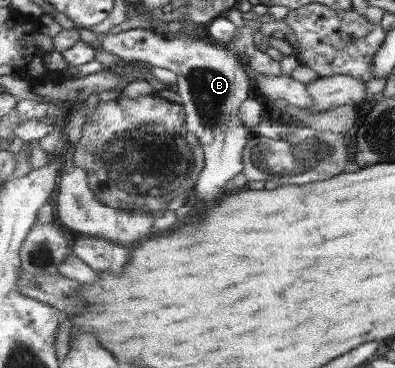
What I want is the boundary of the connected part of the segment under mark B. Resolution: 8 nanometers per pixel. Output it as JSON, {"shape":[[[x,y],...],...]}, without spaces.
{"shape":[[[253,19],[245,21],[244,27],[240,28],[234,36],[234,41],[228,45],[211,41],[207,37],[191,40],[189,37],[174,35],[167,38],[166,36],[155,33],[151,28],[131,29],[129,31],[119,32],[117,34],[107,34],[99,38],[103,50],[118,56],[121,63],[146,63],[150,67],[167,68],[175,72],[178,76],[178,83],[175,90],[181,97],[181,104],[185,107],[187,114],[187,127],[199,138],[203,151],[206,154],[206,167],[201,171],[197,181],[196,197],[203,204],[219,200],[223,194],[225,186],[243,172],[243,152],[245,146],[251,138],[253,132],[246,128],[240,114],[241,105],[251,96],[251,75],[247,72],[243,60],[244,54],[257,54],[259,49],[255,46],[255,32],[261,28],[261,22]]]}

